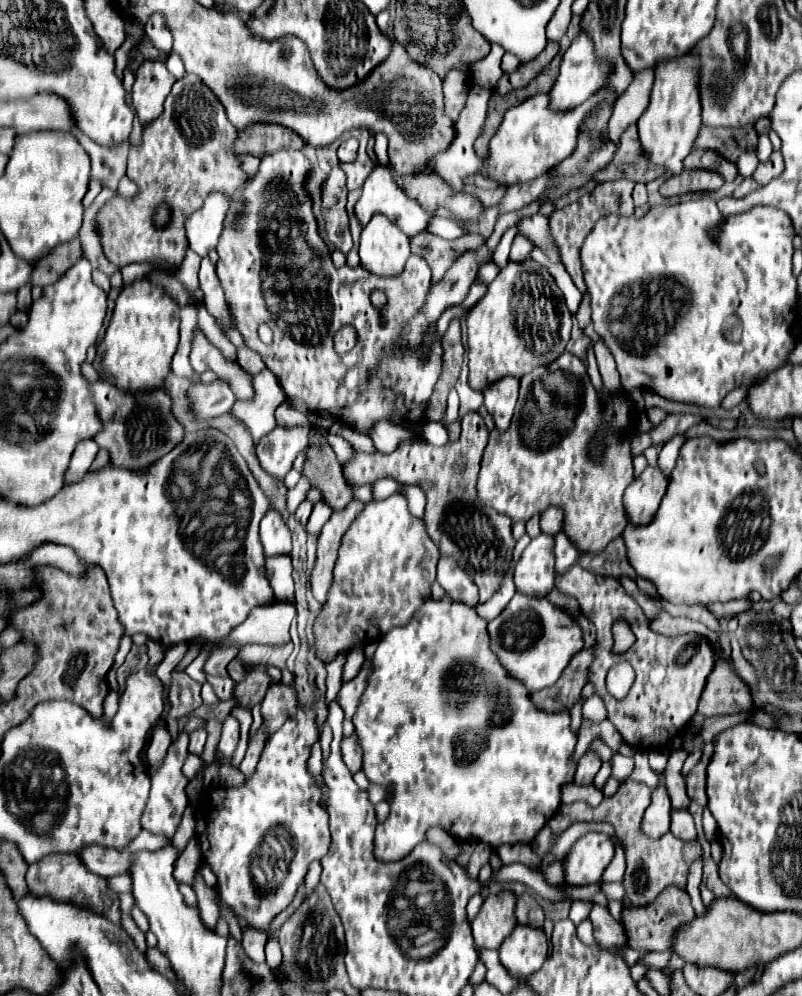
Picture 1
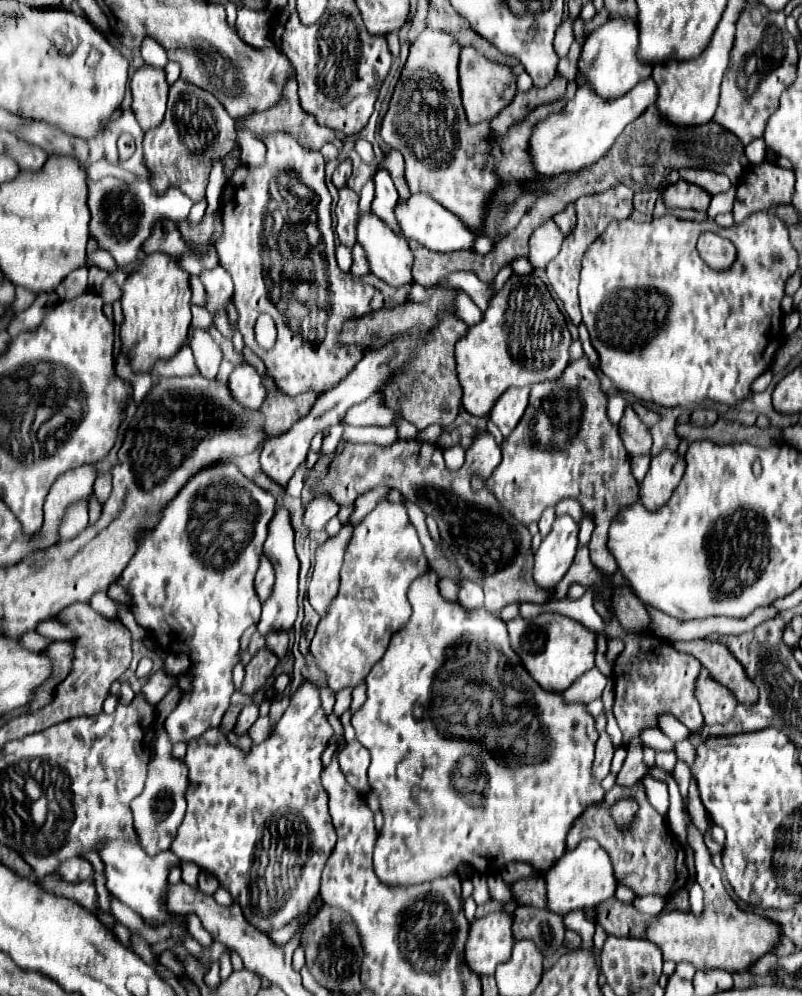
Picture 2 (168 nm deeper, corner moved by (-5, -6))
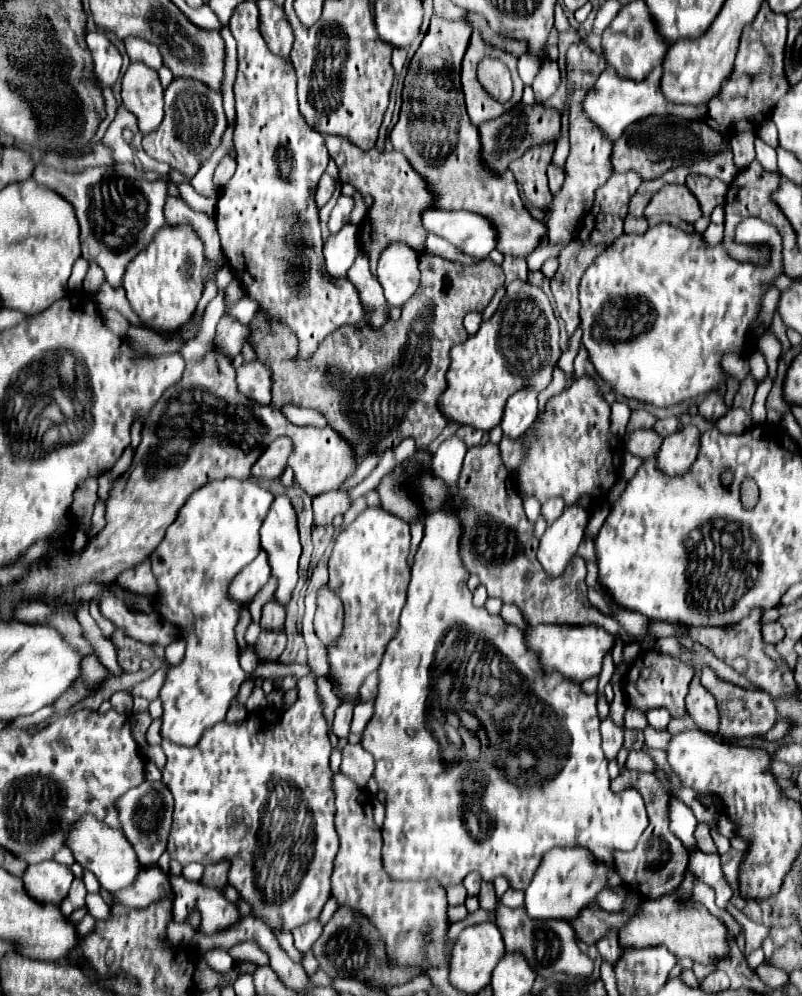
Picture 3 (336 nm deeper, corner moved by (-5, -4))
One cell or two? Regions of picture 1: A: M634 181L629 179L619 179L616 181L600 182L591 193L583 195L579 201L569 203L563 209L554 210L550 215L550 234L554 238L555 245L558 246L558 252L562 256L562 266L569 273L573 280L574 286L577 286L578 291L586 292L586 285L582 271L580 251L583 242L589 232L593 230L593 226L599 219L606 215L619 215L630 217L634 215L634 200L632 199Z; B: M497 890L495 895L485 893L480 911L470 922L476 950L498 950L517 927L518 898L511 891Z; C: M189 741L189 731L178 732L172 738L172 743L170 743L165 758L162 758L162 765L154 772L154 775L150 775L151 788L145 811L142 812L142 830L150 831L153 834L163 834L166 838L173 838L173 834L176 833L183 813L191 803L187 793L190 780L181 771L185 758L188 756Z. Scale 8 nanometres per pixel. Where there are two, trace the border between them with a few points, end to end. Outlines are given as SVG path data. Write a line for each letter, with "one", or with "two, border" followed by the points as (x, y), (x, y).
A: one
B: one
C: one

